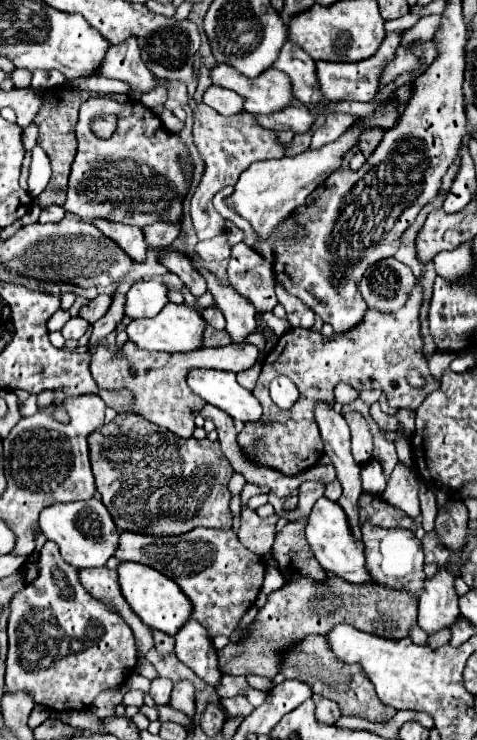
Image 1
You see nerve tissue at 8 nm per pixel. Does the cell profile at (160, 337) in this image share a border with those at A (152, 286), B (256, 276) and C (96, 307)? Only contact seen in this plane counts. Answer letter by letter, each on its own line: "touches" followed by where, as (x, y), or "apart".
A: touches (152, 316)
B: apart
C: apart

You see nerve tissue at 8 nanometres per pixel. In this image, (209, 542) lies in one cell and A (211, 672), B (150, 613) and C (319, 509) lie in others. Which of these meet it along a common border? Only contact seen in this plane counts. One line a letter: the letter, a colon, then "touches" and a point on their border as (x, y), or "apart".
A: touches (202, 626)
B: touches (166, 577)
C: apart

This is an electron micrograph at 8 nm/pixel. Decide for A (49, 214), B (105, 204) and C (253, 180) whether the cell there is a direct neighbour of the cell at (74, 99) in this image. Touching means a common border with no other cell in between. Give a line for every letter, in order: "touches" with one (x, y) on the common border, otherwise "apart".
A: touches (52, 204)
B: touches (76, 148)
C: apart

